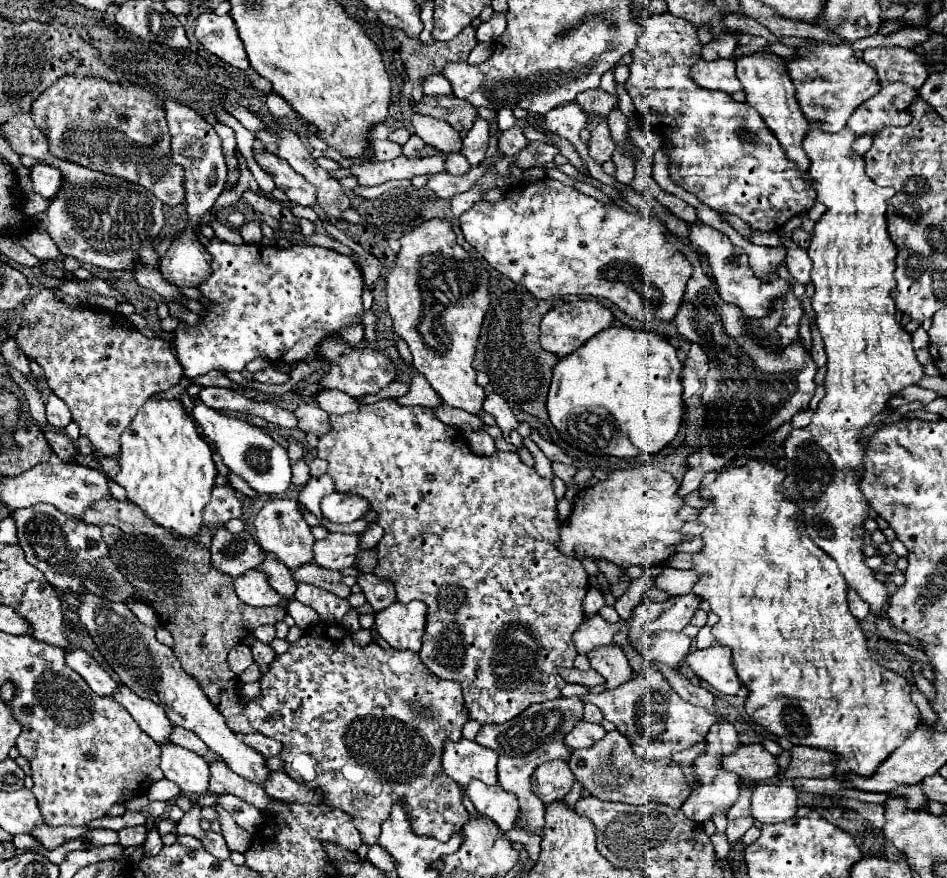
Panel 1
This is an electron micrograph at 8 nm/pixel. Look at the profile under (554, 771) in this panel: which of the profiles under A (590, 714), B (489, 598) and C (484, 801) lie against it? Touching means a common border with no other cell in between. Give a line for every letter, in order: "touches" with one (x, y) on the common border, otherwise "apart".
A: apart
B: apart
C: apart

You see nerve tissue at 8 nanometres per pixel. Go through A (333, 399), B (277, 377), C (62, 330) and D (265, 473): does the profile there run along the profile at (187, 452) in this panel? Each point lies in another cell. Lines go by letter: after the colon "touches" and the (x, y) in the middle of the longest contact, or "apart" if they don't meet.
A: apart
B: apart
C: touches (130, 421)
D: touches (198, 424)

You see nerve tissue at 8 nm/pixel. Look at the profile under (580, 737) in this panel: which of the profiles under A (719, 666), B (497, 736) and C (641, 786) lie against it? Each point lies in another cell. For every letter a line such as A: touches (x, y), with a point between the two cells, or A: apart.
A: apart
B: touches (568, 733)
C: touches (591, 746)

